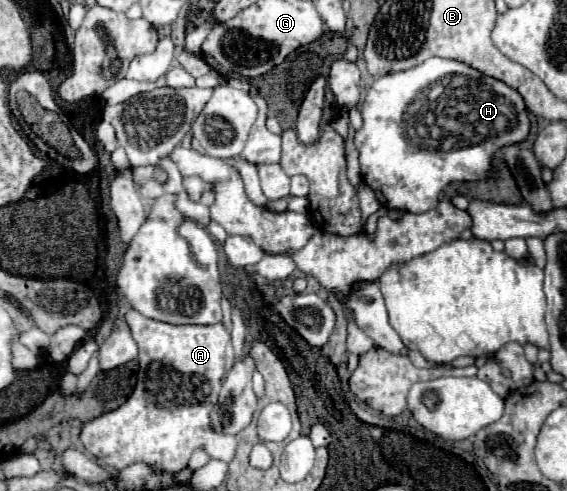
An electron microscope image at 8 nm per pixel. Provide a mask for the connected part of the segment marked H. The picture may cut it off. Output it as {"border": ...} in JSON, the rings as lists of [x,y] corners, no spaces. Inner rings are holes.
{"border":[[[429,58],[425,60],[423,64],[415,66],[415,68],[409,68],[409,70],[403,70],[403,72],[391,72],[391,74],[385,74],[381,78],[377,78],[373,82],[373,86],[369,88],[367,96],[365,96],[365,102],[363,102],[363,108],[361,108],[361,116],[363,116],[363,126],[355,132],[355,148],[359,150],[359,166],[361,166],[361,178],[363,182],[375,192],[377,200],[381,202],[381,206],[385,208],[395,208],[395,210],[403,210],[403,212],[413,212],[413,214],[421,214],[421,212],[427,212],[427,210],[433,210],[437,208],[439,204],[439,192],[449,184],[449,182],[463,182],[463,180],[481,180],[489,174],[489,166],[491,166],[491,158],[493,154],[501,148],[501,144],[513,144],[513,142],[521,142],[527,132],[529,132],[529,116],[527,116],[527,108],[523,104],[523,98],[517,90],[513,90],[511,86],[491,78],[491,76],[485,76],[483,72],[459,62],[459,60],[451,60],[451,58]],[[415,114],[419,116],[421,120],[421,114],[429,114],[431,116],[431,132],[417,132],[413,126],[415,126]]]}

